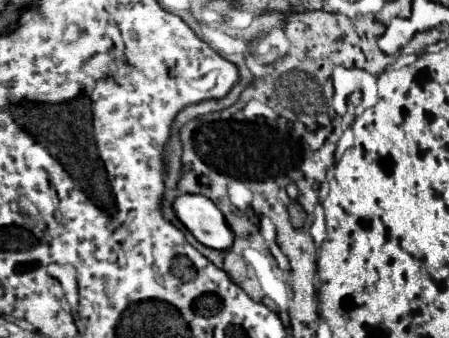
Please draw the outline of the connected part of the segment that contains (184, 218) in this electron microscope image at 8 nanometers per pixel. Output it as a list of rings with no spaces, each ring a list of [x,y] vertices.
[[[182,193],[174,199],[172,209],[182,225],[206,247],[228,249],[234,241],[220,209],[204,195]]]

